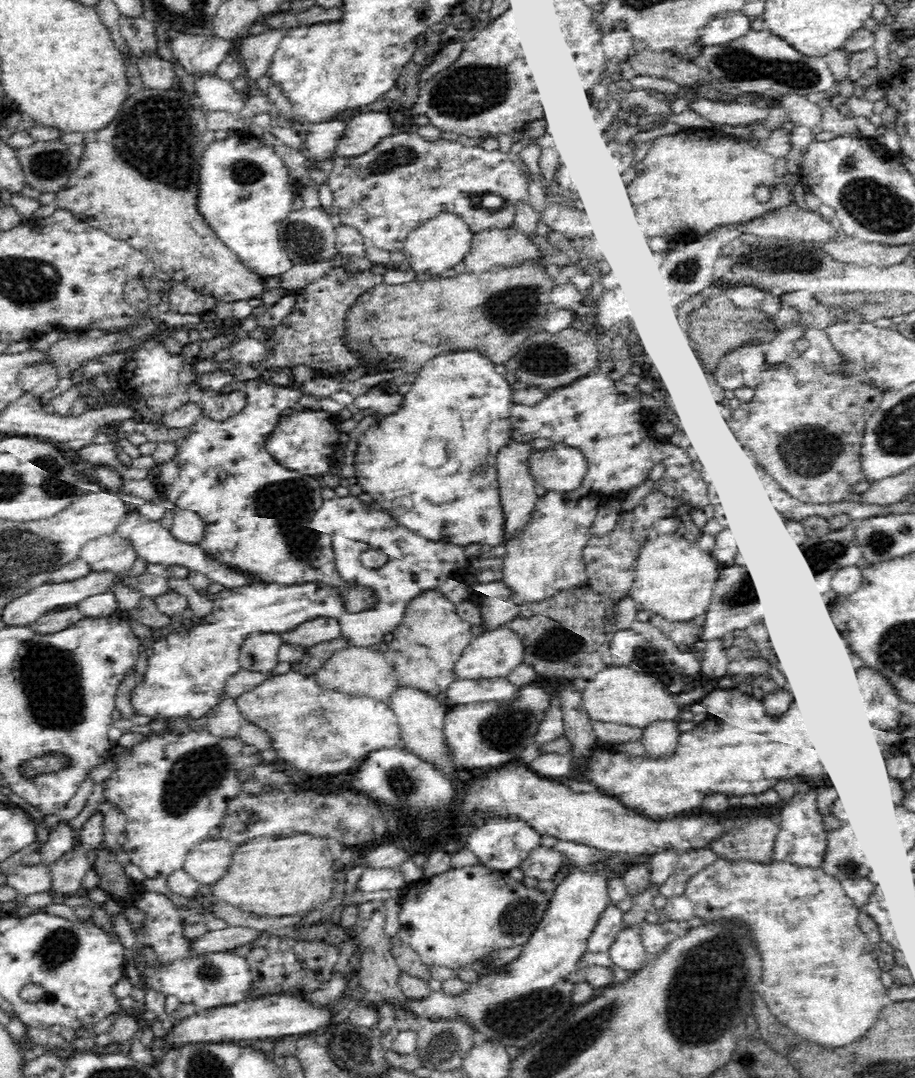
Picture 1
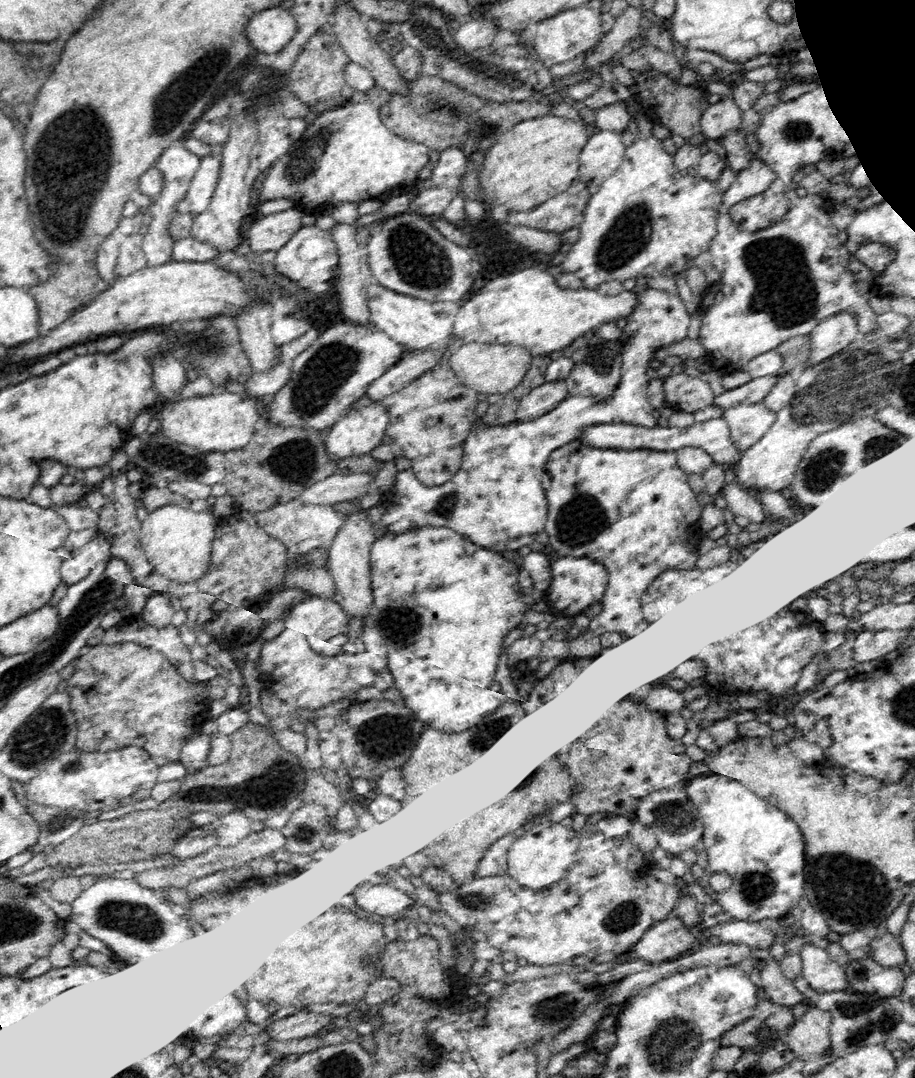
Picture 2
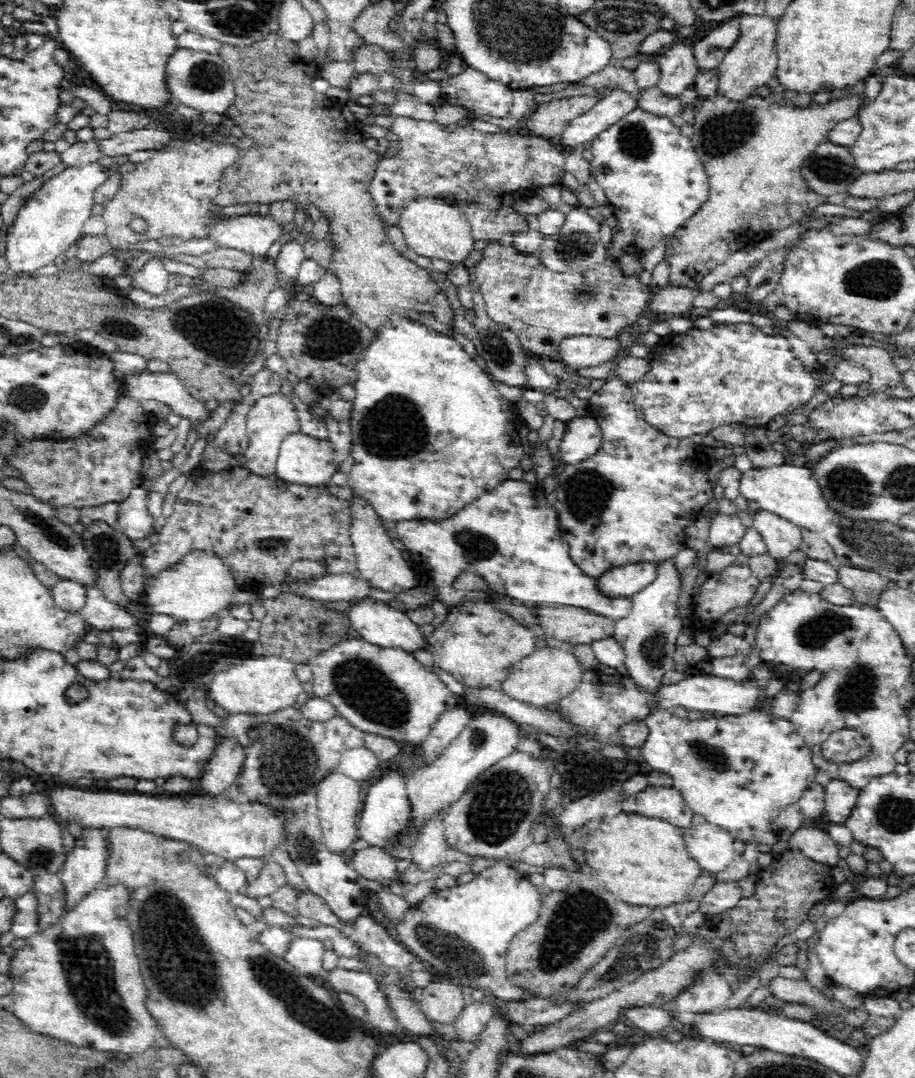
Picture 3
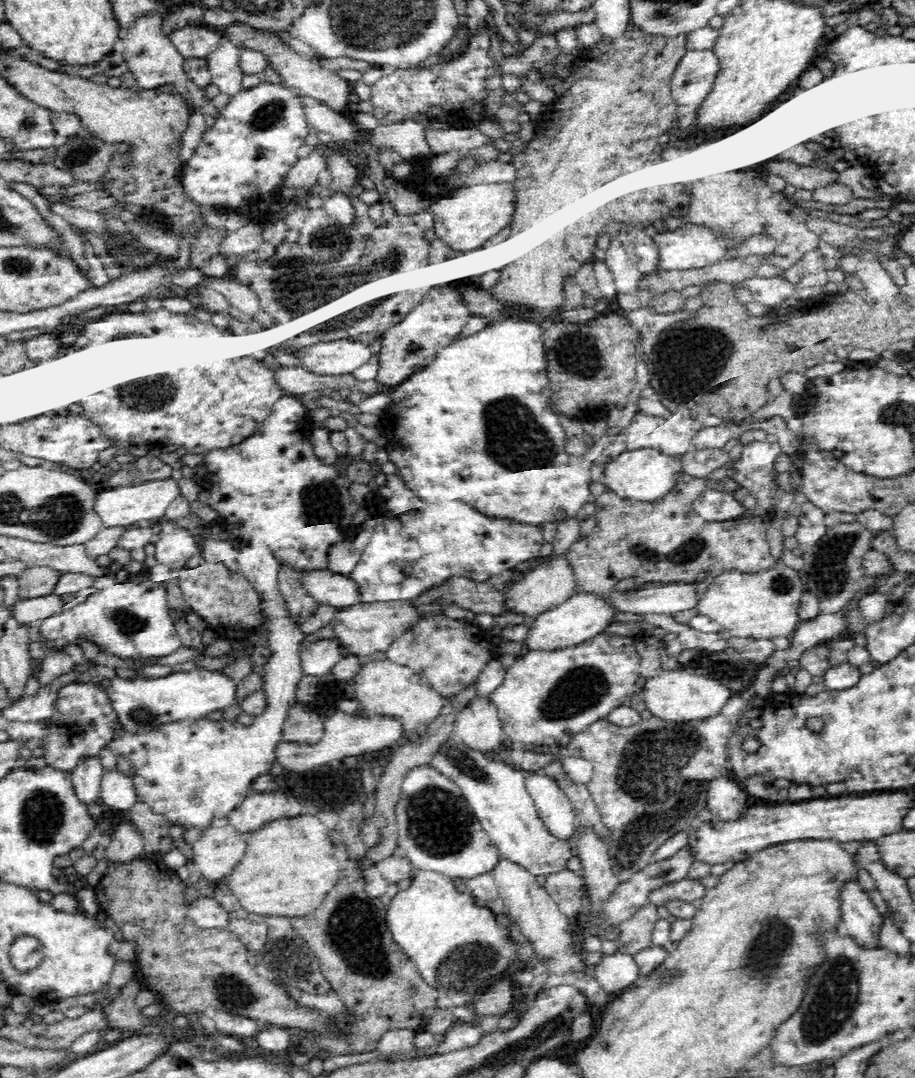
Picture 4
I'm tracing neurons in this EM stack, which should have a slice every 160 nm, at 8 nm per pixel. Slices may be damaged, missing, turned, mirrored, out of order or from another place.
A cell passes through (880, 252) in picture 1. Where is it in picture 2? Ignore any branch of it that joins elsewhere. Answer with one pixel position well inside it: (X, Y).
(251, 847)

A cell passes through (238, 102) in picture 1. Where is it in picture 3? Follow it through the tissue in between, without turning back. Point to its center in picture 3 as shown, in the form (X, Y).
(616, 105)

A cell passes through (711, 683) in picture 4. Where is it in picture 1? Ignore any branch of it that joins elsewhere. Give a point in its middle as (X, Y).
(618, 696)

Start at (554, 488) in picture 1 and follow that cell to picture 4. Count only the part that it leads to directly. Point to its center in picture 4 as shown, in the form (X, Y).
(639, 475)

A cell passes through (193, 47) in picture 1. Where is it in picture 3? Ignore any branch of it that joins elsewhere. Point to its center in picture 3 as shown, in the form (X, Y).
(677, 69)

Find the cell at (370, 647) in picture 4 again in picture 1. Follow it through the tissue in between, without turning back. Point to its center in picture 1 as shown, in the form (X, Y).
(317, 631)

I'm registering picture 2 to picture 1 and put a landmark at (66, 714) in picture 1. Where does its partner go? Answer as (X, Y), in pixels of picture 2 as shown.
(758, 257)

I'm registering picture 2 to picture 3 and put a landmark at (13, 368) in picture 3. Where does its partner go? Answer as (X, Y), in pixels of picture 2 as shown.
(64, 792)

